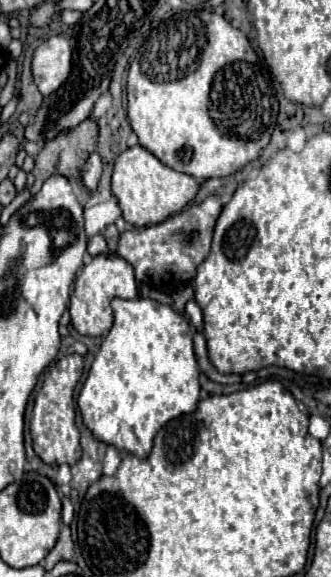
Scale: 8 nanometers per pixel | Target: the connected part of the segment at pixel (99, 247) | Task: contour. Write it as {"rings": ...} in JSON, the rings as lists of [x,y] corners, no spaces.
{"rings":[[[95,235],[91,241],[89,241],[89,247],[87,247],[87,253],[89,255],[99,255],[99,253],[107,253],[107,243],[101,235]]]}

